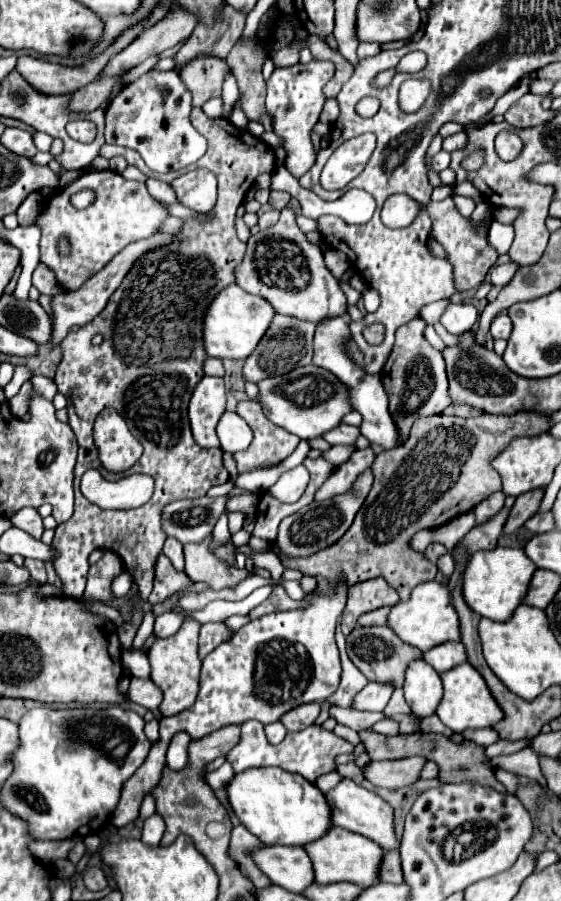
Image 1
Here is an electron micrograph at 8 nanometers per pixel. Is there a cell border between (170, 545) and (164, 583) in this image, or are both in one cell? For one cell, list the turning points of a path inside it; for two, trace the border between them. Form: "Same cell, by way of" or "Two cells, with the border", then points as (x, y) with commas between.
Two cells, with the border (162, 553), (167, 558), (169, 558), (170, 563), (173, 565), (173, 568), (175, 568), (175, 570), (178, 570), (179, 572), (184, 571)

